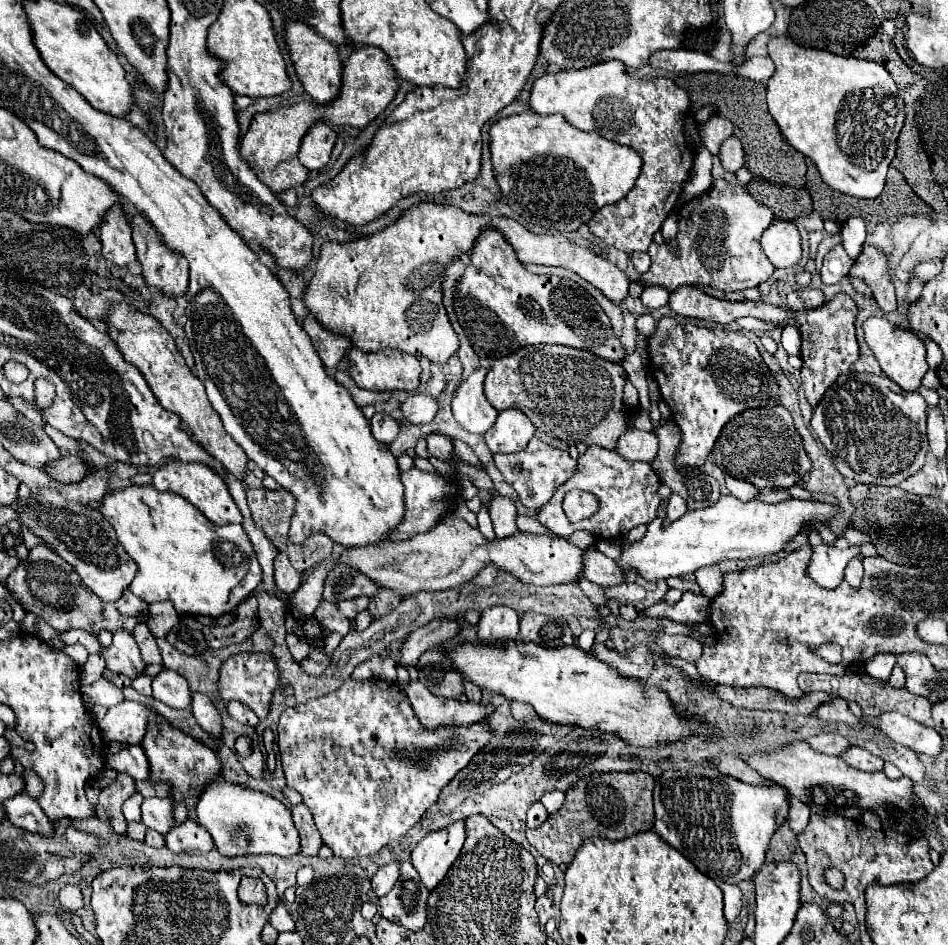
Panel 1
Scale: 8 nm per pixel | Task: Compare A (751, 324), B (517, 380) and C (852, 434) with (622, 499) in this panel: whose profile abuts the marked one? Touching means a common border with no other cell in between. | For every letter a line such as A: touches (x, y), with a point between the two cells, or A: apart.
A: apart
B: touches (602, 446)
C: apart

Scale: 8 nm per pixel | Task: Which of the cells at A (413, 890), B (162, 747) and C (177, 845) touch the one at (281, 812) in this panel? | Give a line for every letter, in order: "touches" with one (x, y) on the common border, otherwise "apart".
A: apart
B: touches (201, 792)
C: touches (205, 830)

